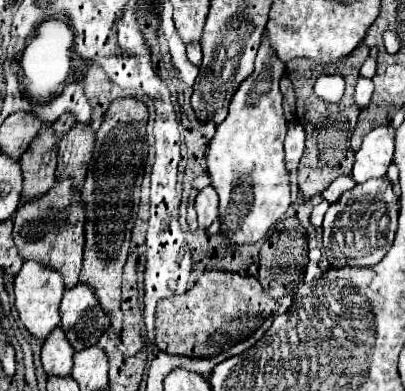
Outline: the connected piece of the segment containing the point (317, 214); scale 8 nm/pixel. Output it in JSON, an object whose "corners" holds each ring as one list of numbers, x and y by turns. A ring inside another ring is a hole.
{"corners":[[322,200,322,202,318,202,316,206,314,206,314,210,312,210,312,216,310,216,310,222,316,226,316,228,320,228,320,224,322,224,322,218,324,218,324,214,326,214,326,210,328,210,328,202,326,200]]}

